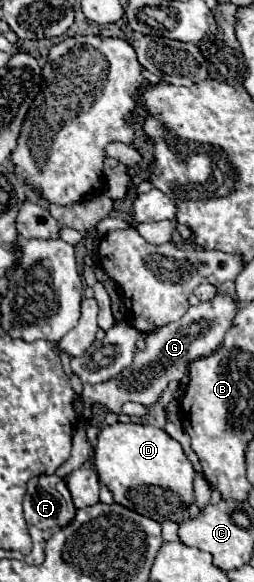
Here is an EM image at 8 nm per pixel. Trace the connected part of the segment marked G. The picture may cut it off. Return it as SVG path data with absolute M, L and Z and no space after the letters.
M231 295L215 297L211 301L189 307L187 313L179 321L173 321L149 333L145 339L145 349L135 351L133 363L125 367L117 377L97 385L85 385L83 401L89 405L101 405L105 411L115 415L121 413L121 407L127 401L135 401L147 407L155 405L169 381L181 381L187 375L191 361L211 355L221 345L225 331L231 327L235 311L237 311L237 303Z

